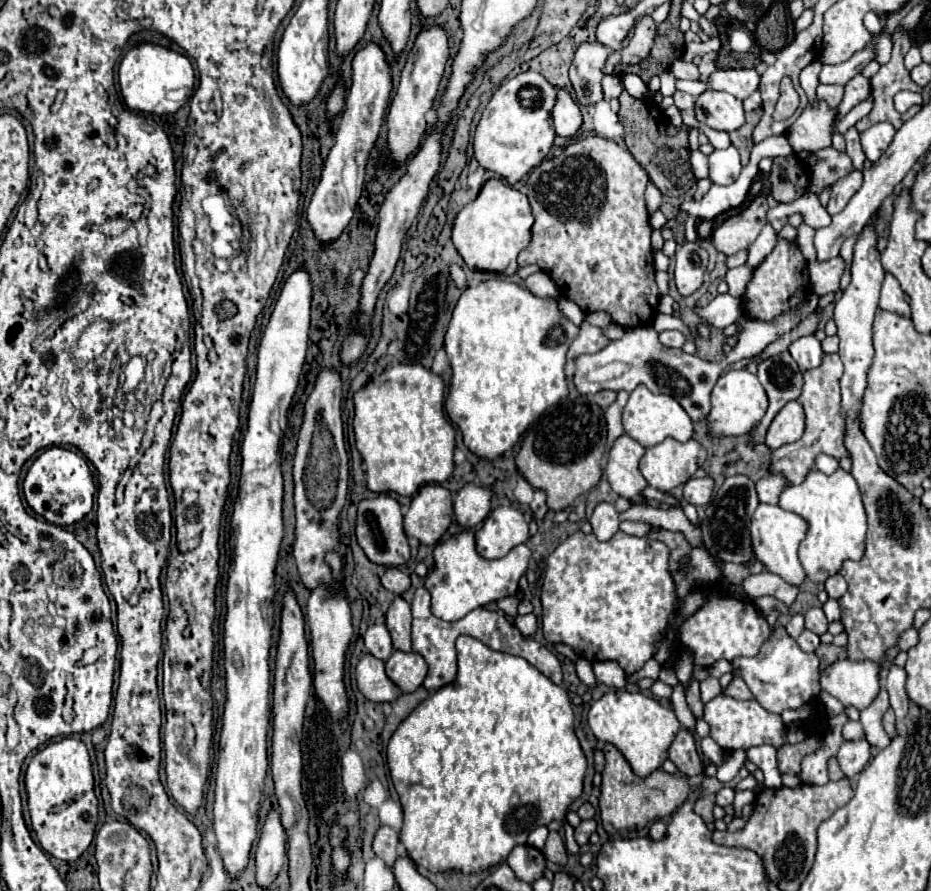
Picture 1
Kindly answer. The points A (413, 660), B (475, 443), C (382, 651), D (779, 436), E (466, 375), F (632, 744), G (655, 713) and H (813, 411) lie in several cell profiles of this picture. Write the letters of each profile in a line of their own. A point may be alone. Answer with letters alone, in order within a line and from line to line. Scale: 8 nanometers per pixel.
A
B E
C
D
F G
H

